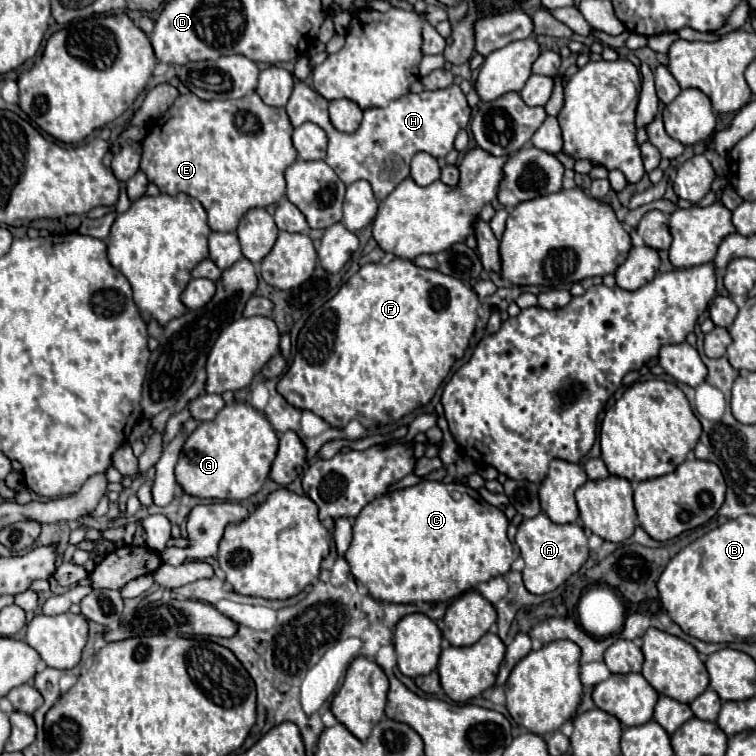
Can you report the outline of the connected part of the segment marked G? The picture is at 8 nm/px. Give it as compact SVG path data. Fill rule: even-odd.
M250 403L226 405L214 421L200 423L186 439L176 465L176 481L194 497L242 501L262 489L276 453L278 435L264 413L256 411Z

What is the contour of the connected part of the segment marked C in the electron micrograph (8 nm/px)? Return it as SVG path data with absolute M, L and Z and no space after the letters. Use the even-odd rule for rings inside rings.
M422 481L418 485L386 493L370 501L354 523L354 535L344 559L352 575L368 589L368 593L386 603L438 603L460 597L478 583L490 581L510 571L516 553L506 537L508 519L504 511L490 505L478 491L458 483ZM452 491L462 491L462 499L454 501Z

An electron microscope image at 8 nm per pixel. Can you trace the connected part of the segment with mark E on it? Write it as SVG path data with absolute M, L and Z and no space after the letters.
M194 93L180 95L174 105L160 115L148 129L142 141L140 169L162 193L176 195L178 191L198 199L208 215L208 225L214 231L236 231L240 217L252 207L268 207L278 203L286 193L284 171L298 159L292 145L292 123L284 107L266 105L258 93L226 101L202 101Z

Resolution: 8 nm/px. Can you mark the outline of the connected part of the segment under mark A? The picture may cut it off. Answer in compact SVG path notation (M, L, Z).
M544 513L532 519L524 519L520 523L518 533L516 533L516 545L520 547L520 555L526 561L526 567L522 571L524 585L534 595L554 591L570 575L574 575L588 559L588 539L586 539L584 529L576 523L556 525Z

